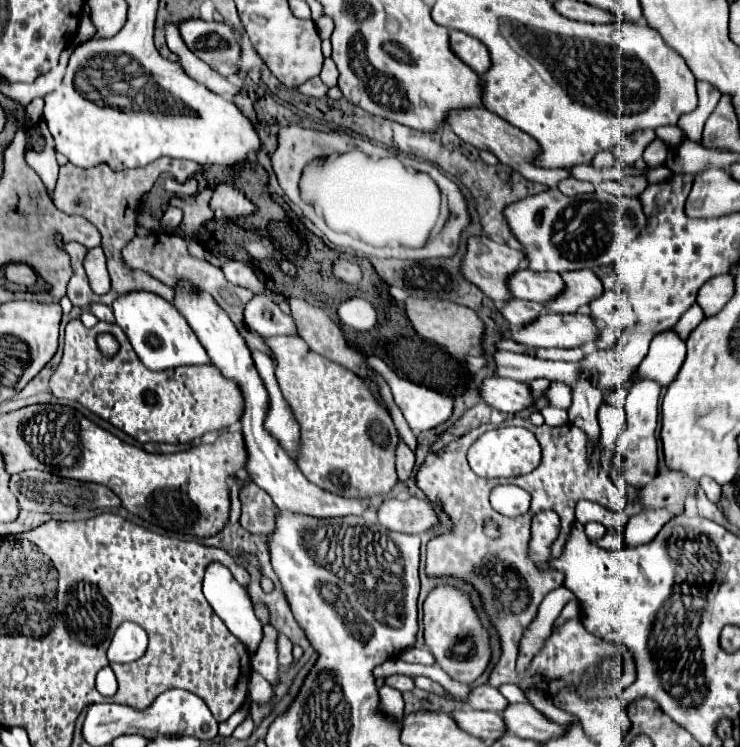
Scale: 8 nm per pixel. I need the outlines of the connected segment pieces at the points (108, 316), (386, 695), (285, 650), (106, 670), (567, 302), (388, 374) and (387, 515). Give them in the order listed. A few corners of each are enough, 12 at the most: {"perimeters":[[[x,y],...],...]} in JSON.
{"perimeters":[[[90,304],[98,320],[114,322],[112,308],[106,304]],[[392,686],[380,688],[382,708],[402,720],[402,694]],[[278,636],[280,666],[292,664],[292,642]],[[110,666],[96,676],[102,696],[116,694],[116,676]],[[590,270],[564,272],[564,292],[552,312],[576,312],[602,296],[602,280]],[[378,356],[372,368],[390,384],[416,434],[450,420],[452,398],[396,376]],[[418,498],[384,500],[378,518],[388,530],[422,534],[438,524]]]}

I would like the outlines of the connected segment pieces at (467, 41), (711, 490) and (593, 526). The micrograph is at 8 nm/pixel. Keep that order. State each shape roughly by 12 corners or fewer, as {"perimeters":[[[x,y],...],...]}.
{"perimeters":[[[452,30],[450,46],[478,74],[488,72],[488,48],[480,40]],[[702,478],[700,486],[708,500],[718,504],[722,486],[712,478]],[[598,522],[584,524],[590,542],[604,536],[606,528]]]}

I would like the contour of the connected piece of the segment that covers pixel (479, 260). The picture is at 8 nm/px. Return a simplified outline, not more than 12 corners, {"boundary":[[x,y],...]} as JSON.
{"boundary":[[470,238],[464,276],[498,306],[524,252]]}

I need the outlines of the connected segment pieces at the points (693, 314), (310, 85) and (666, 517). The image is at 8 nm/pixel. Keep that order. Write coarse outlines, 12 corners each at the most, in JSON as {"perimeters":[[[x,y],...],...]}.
{"perimeters":[[[698,304],[682,314],[674,328],[680,336],[688,338],[696,324],[704,318]],[[320,78],[296,86],[300,94],[322,98],[328,86]],[[642,510],[624,530],[626,544],[652,542],[670,510]]]}

